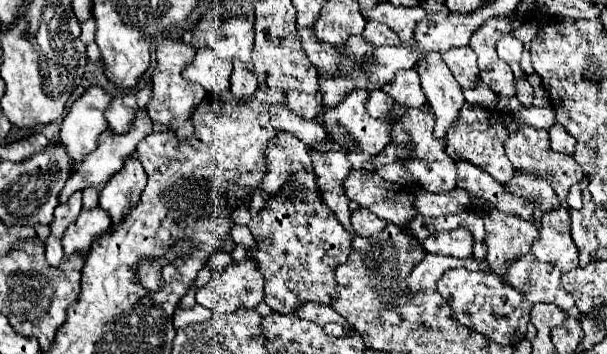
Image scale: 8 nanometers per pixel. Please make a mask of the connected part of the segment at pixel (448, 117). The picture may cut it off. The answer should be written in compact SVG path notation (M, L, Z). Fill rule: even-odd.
M429 52L423 58L419 58L415 70L421 76L421 88L437 118L435 138L445 144L447 130L457 120L457 114L465 104L463 92L447 64L441 60L441 54L437 52Z

